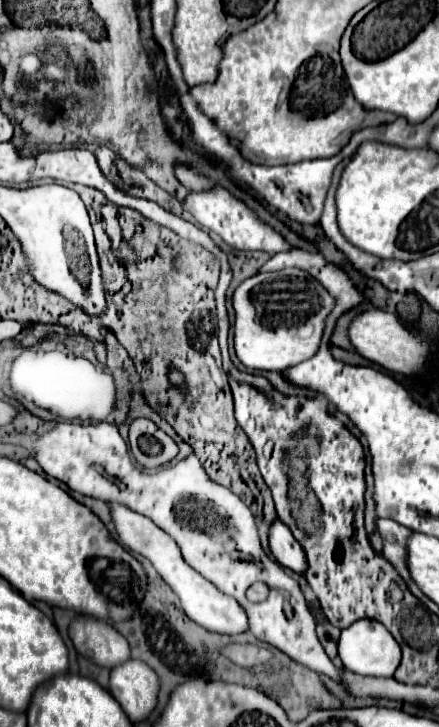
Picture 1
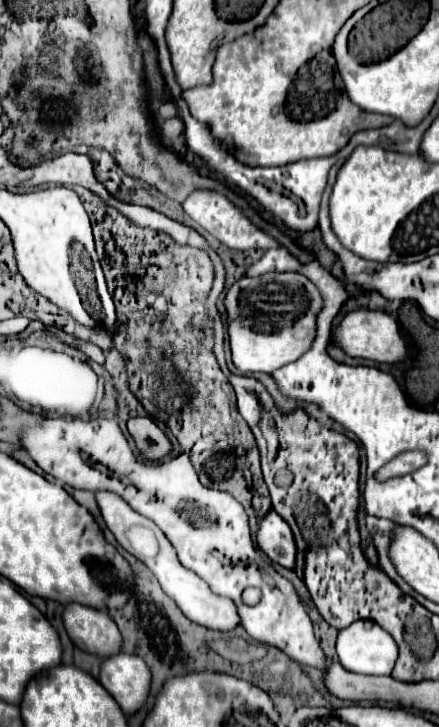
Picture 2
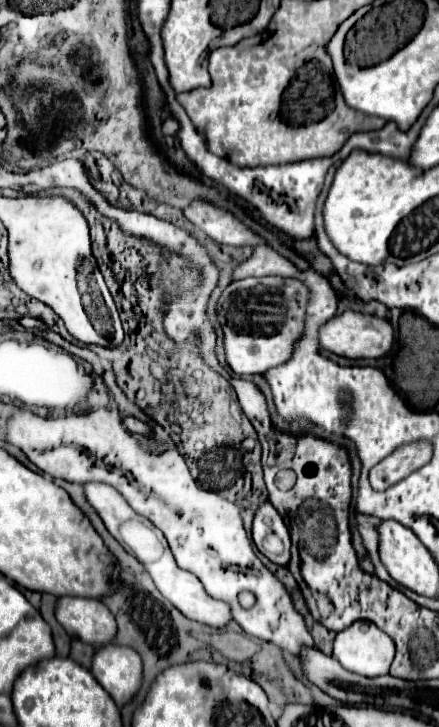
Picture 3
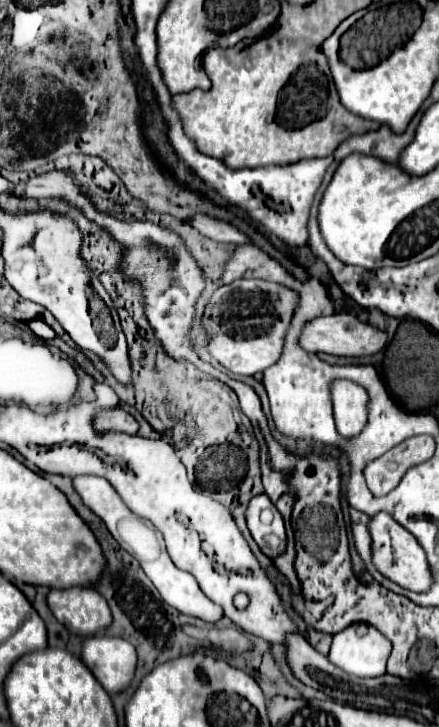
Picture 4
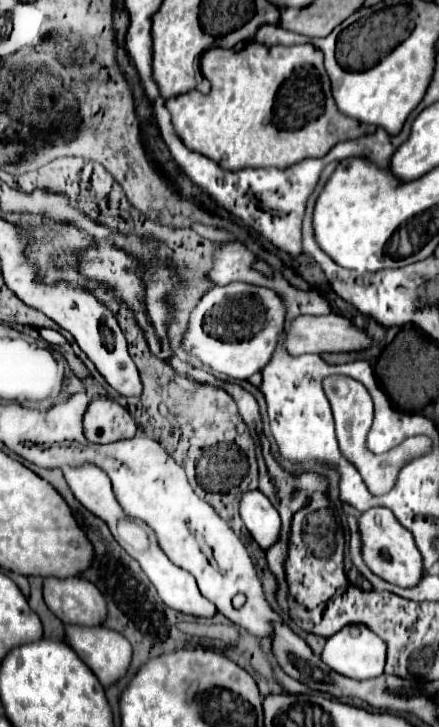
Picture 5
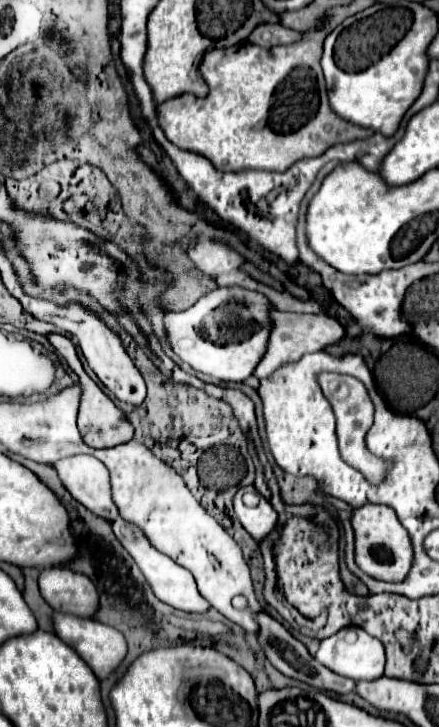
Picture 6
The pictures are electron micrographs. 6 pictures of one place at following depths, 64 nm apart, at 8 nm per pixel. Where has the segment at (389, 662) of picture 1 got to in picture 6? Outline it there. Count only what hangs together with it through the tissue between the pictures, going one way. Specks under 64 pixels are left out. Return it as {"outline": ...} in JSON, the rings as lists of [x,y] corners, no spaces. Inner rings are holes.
{"outline":[[[346,626],[334,636],[322,640],[320,650],[316,652],[316,660],[322,662],[332,672],[352,680],[374,680],[384,674],[384,646],[378,638],[370,636],[360,626]]]}

